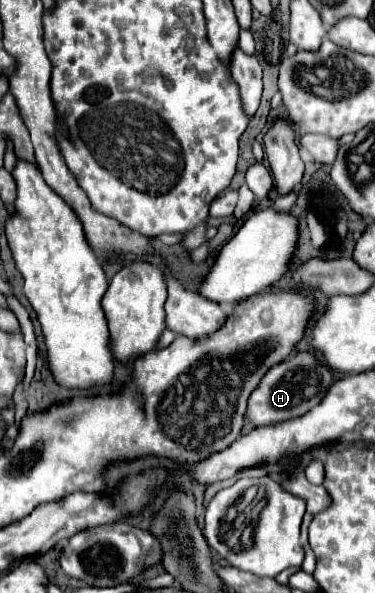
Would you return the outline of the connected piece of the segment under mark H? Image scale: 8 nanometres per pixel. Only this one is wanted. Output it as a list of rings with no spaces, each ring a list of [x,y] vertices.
[[[297,352],[283,360],[281,364],[273,366],[261,380],[261,384],[253,390],[247,406],[247,420],[255,426],[269,426],[279,424],[291,418],[299,418],[307,414],[313,406],[321,404],[329,386],[333,384],[335,374],[329,366],[317,360],[313,352]]]

